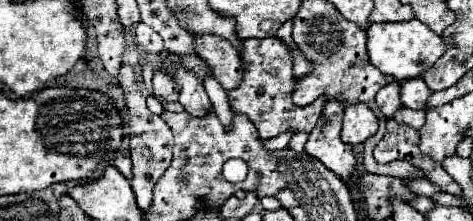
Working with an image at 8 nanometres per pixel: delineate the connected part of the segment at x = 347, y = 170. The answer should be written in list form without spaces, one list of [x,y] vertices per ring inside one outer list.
[[[328,100],[324,104],[316,128],[310,132],[310,140],[306,142],[306,152],[318,158],[328,170],[338,174],[350,186],[352,176],[356,172],[356,156],[352,146],[340,140],[342,116],[344,116],[344,106],[336,100]]]

